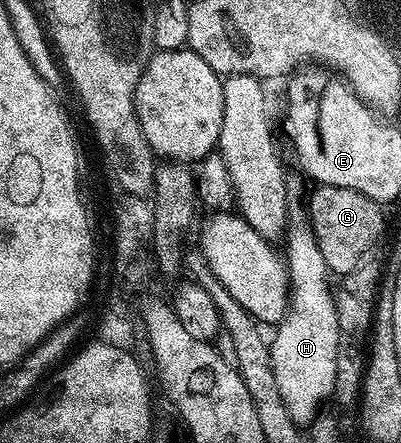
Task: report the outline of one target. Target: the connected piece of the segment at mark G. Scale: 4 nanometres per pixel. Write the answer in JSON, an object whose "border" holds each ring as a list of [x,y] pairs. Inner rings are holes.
{"border":[[[319,184],[314,190],[314,196],[308,202],[308,222],[310,228],[314,231],[316,241],[320,245],[320,253],[324,255],[324,261],[328,269],[338,277],[344,276],[364,257],[364,253],[375,248],[374,244],[380,237],[380,217],[383,208],[368,198],[366,194],[357,193],[354,189],[345,189],[343,186],[324,186]]]}

